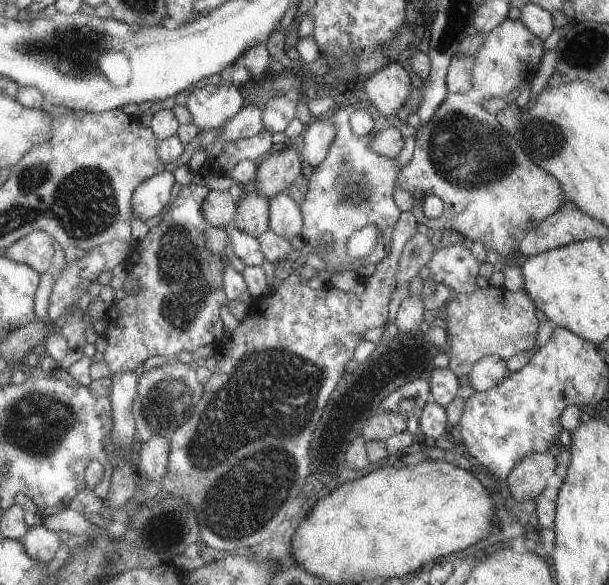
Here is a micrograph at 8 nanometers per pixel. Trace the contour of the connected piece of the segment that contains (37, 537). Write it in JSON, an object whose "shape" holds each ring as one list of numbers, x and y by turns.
{"shape":[[40,523,31,527,31,530,22,538,27,552,37,560,53,564,55,556,61,550,61,536]]}

